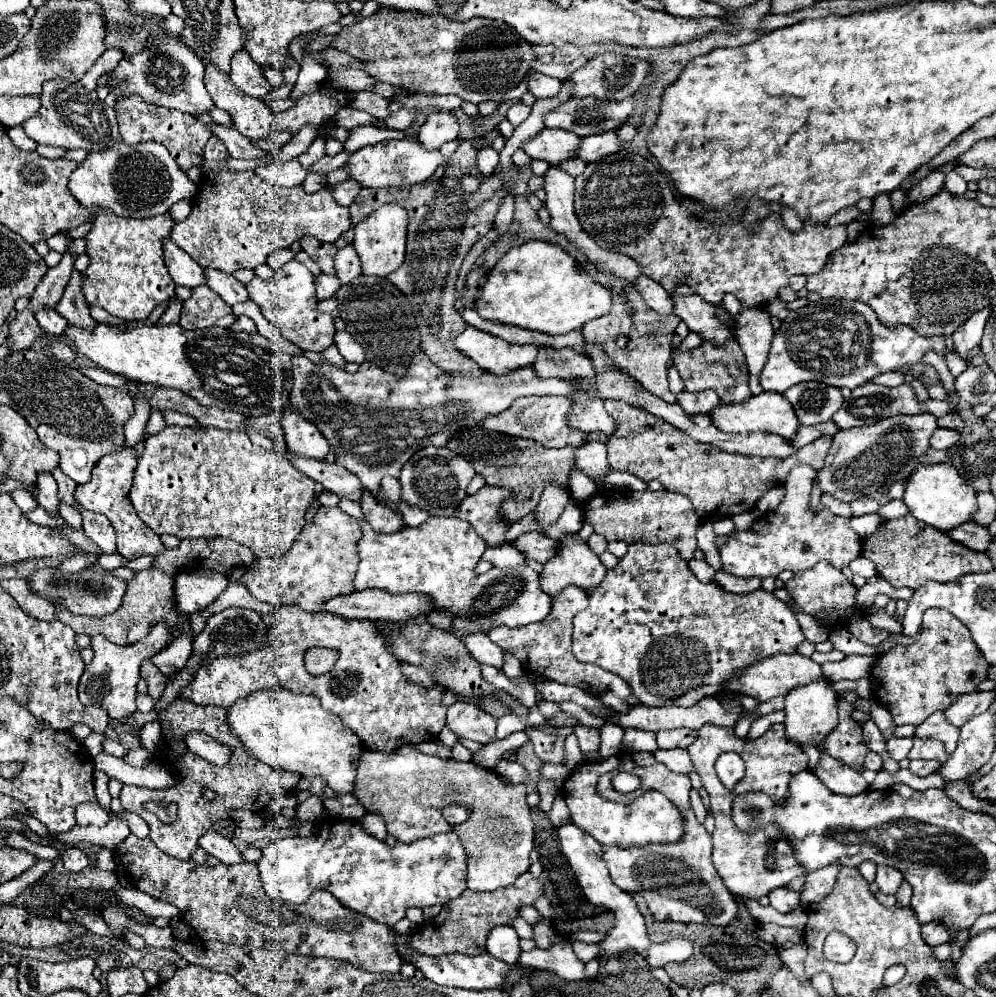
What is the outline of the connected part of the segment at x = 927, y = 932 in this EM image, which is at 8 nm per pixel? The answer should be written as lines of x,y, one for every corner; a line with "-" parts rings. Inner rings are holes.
925,923
925,925
921,925
921,935
923,935
923,939
925,939
925,943
929,947
947,943
951,939
945,925
941,925
941,923

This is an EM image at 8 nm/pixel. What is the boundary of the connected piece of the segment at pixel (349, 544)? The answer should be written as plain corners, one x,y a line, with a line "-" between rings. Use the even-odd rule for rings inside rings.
319,507
313,515
313,519
301,529
299,537
295,539
293,547
279,559
255,559
247,569
245,575
241,577
241,583
251,591
261,601
267,601
275,607
281,605
301,605
305,611
317,613
325,607
325,601
345,595
345,593
355,593
355,571
359,565
359,553
357,553
357,541
361,539
361,521
349,517
343,513
339,507

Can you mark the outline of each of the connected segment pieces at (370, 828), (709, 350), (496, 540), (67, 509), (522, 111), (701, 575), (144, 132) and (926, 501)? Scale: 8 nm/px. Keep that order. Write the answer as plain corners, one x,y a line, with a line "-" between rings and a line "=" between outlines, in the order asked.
367,813
363,819
361,819
361,825
367,833
371,833
373,837
379,837
379,839
385,839
387,837
387,825
385,821
381,819
381,815
377,813
=
703,341
701,347
693,351
681,351
673,347
673,367
679,371
685,391
699,393
713,389
723,403
741,403
751,397
749,393
749,371
745,365
745,355
737,341
725,341
725,345
713,345
713,341
=
483,485
475,495
467,495
465,501
461,501
455,517
469,521
473,529
485,539
487,547
503,547
507,545
505,533
509,531
511,523
501,513
501,507
511,497
511,489
=
59,499
59,513
63,515
63,519
73,527
73,529
81,529
81,511
77,509
77,507
73,507
73,505
69,505
69,503
65,503
65,501
61,501
=
513,103
513,105
509,107
509,111
507,111
507,119
509,119
513,125
519,125
519,123
523,123
523,121
529,117
529,113
531,113
531,107
527,107
527,105
523,105
523,103
=
691,559
691,561
689,561
689,569
691,569
691,571
695,573
695,577
697,577
699,581
703,581
703,583
713,581
713,577
715,577
715,569
713,569
707,561
=
137,93
117,99
113,109
117,113
117,123
119,123
119,133
121,133
123,143
137,145
137,143
145,143
145,141
157,141
157,143
161,143
169,149
171,157
185,171
203,163
203,159
205,159
203,147
205,147
207,139
211,137
211,133
193,115
181,113
181,111
175,111
175,109
149,105
149,103
143,101
143,97
137,97
=
951,463
919,465
907,479
903,501
915,519
945,533
953,531
963,523
973,521
973,515
977,513
977,491
965,477
957,473

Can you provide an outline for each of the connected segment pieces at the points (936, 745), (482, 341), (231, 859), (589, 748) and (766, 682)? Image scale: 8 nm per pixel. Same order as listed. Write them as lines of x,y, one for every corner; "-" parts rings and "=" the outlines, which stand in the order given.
913,737
913,749
909,753
909,759
939,759
945,761
945,751
941,741
933,739
933,737
=
467,327
457,339
455,347
471,357
481,369
495,375
505,375
511,369
535,363
537,345
509,345
491,333
=
209,831
199,839
199,845
213,857
221,859
225,865
235,865
235,863
247,863
241,855
241,851
233,845
233,841
217,831
=
575,729
573,733
579,739
579,747
581,747
583,755
599,751
599,741
601,739
599,739
599,731
597,729
=
777,653
773,657
765,657
765,661
757,661
757,665
749,665
749,669
741,669
741,673
737,673
737,677
729,677
729,681
725,681
725,689
731,693
755,697
759,701
769,701
773,697
787,695
787,691
791,691
793,687
807,685
819,677
823,677
819,663
807,659
799,653
791,653
791,655

